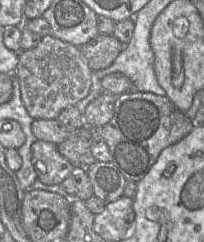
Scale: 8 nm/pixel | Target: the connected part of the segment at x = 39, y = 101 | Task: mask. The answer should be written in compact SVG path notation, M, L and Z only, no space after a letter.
M51 34L42 37L33 49L19 52L16 69L22 102L34 119L57 119L60 112L85 98L96 84L93 71L83 59L80 48Z

